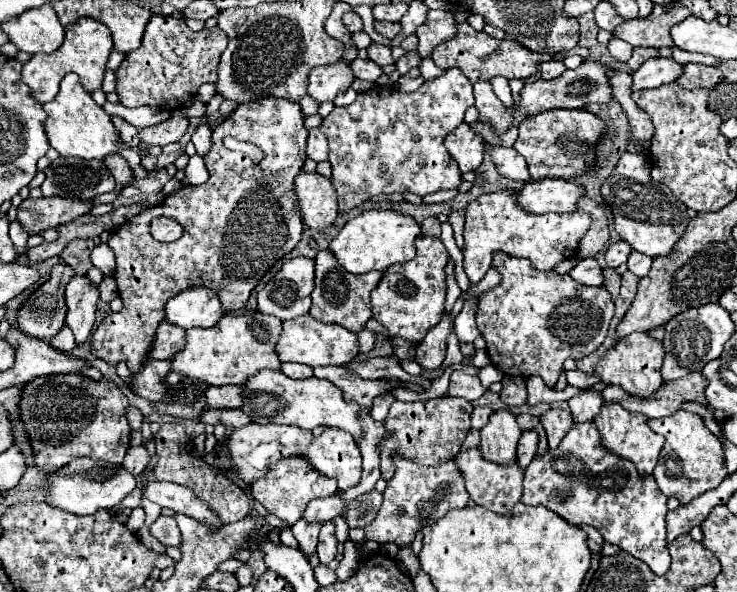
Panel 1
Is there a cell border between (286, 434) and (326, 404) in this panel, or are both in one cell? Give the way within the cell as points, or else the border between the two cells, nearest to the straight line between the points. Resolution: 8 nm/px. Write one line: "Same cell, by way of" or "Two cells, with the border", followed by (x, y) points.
Two cells, with the border (253, 422), (262, 425), (293, 425), (299, 427), (300, 429), (307, 429), (308, 431), (312, 431)

